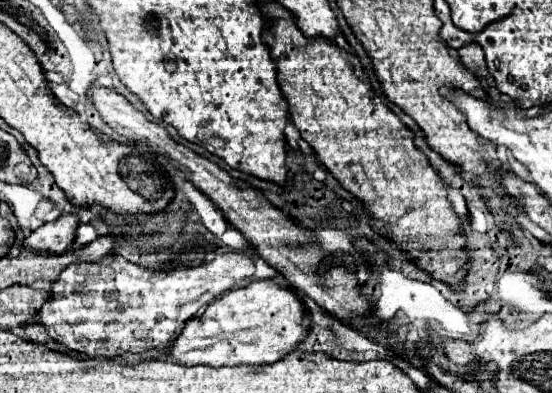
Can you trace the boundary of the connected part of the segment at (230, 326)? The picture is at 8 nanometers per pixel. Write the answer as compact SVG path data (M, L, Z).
M254 280L214 300L202 318L188 320L166 358L186 366L206 364L212 368L274 364L308 336L310 322L310 314L292 290L284 290L274 280Z

